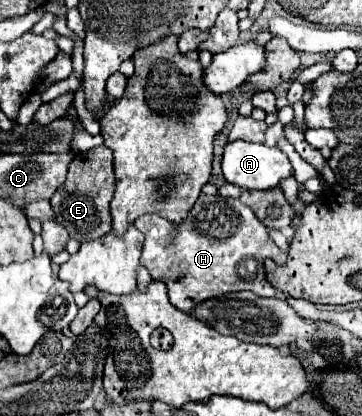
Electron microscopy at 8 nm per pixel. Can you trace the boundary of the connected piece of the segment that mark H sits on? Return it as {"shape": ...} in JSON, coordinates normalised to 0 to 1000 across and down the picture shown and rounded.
{"shape":[[[552,466],[519,529],[508,529],[486,563],[475,534],[436,514],[387,519],[370,543],[403,567],[387,620],[392,639],[414,654],[420,673],[442,673],[464,688],[470,726],[503,750],[530,750],[536,736],[564,721],[663,697],[691,697],[729,716],[796,716],[785,702],[751,692],[729,663],[729,625],[746,620],[762,635],[785,635],[790,611],[751,582],[740,548],[729,548],[702,510],[663,481],[608,466]]]}

